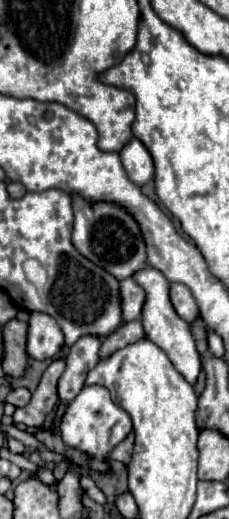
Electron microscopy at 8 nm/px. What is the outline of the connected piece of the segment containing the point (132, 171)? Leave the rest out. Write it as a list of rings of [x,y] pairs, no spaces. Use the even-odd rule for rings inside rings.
[[[132,138],[120,152],[122,164],[126,168],[128,178],[136,186],[144,186],[154,176],[154,164],[150,152],[144,148],[144,144],[136,138]]]

